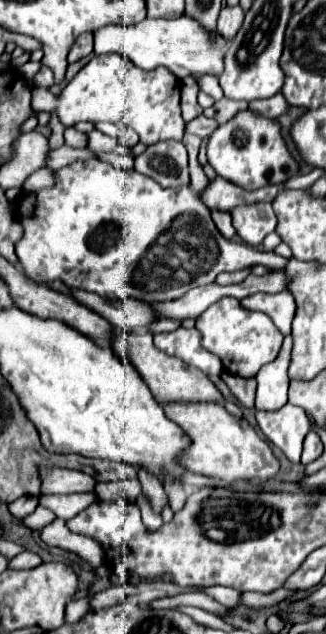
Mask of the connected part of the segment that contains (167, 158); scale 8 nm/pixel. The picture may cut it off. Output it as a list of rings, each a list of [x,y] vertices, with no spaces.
[[[158,141],[150,145],[142,155],[136,157],[134,169],[156,179],[162,187],[182,187],[188,185],[188,155],[182,141]]]

